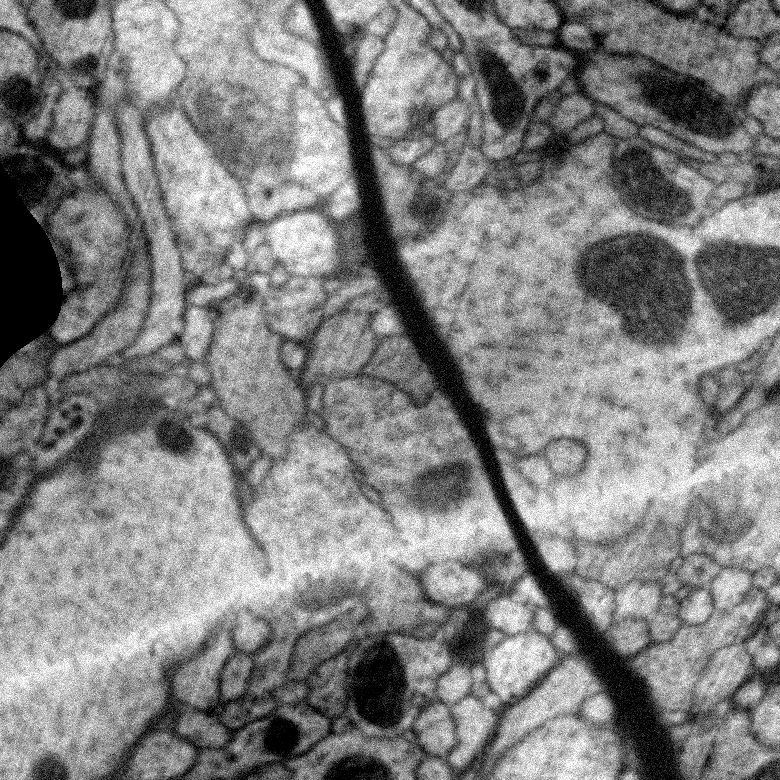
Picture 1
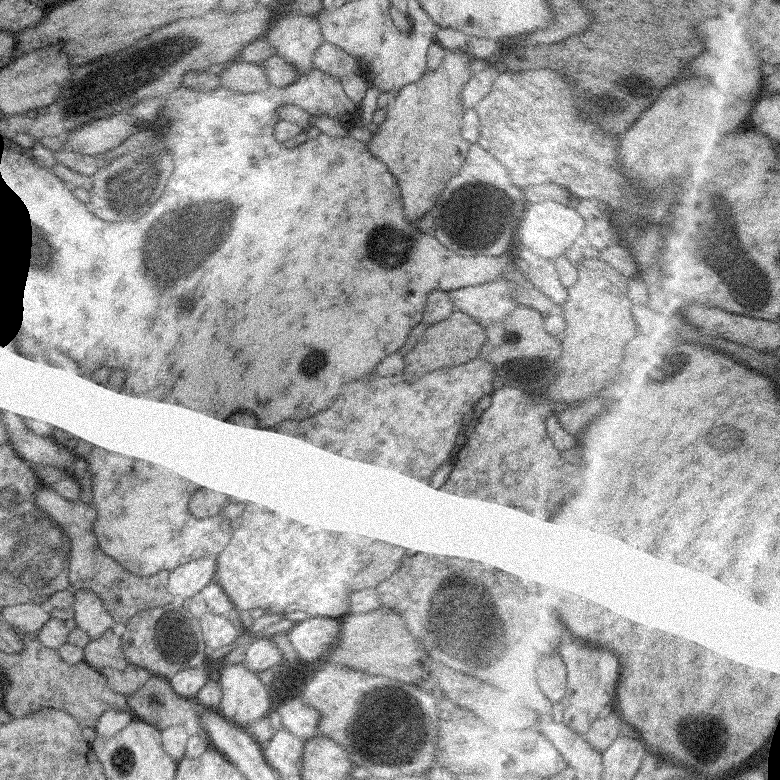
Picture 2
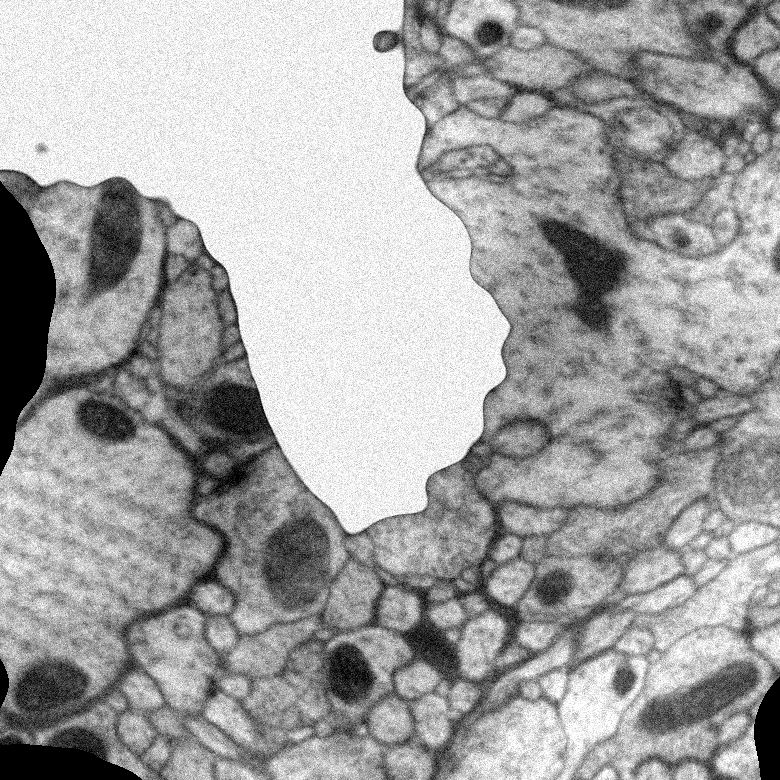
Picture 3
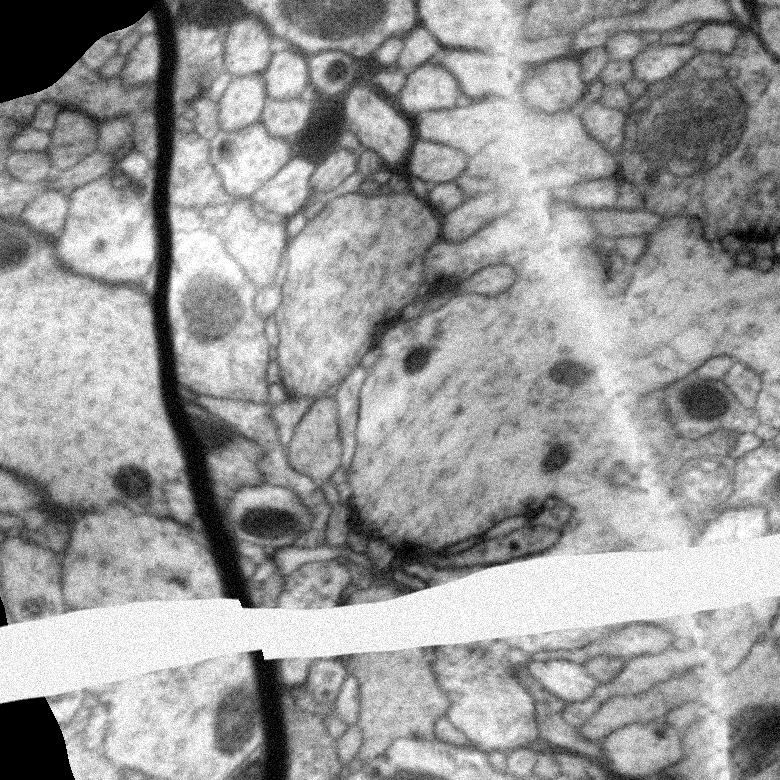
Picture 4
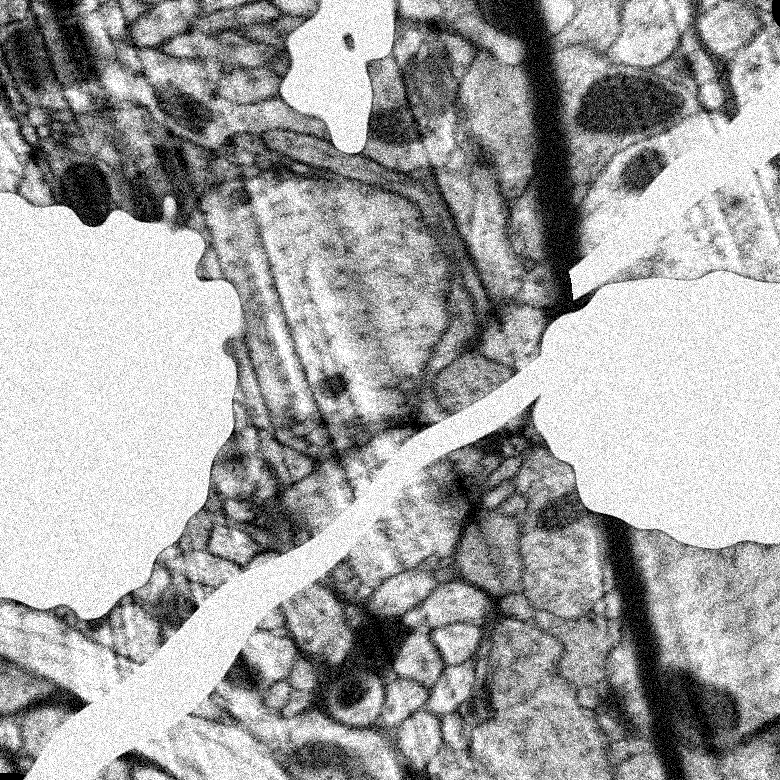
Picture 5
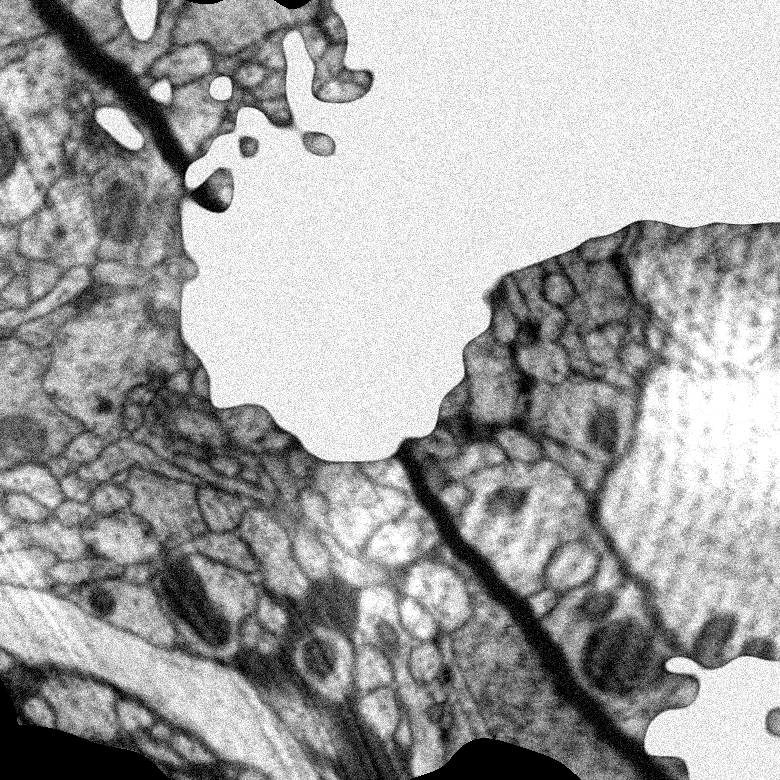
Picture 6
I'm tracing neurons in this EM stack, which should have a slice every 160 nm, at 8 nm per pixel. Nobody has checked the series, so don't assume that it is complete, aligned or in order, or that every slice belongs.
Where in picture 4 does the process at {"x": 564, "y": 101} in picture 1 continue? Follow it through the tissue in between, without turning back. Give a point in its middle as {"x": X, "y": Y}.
{"x": 635, "y": 638}

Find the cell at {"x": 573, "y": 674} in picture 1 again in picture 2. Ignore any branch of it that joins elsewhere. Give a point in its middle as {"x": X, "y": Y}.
{"x": 156, "y": 700}

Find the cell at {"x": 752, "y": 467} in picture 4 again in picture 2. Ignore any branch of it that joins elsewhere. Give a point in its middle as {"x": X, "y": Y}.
{"x": 105, "y": 134}

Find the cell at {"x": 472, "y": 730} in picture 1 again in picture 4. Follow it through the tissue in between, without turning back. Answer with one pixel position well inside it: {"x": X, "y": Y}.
{"x": 286, "y": 74}

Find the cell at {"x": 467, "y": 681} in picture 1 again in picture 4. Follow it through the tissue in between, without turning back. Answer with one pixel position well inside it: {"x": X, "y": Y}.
{"x": 286, "y": 118}

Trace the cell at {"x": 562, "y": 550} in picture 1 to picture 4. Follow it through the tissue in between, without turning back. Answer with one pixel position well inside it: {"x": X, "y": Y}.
{"x": 462, "y": 221}

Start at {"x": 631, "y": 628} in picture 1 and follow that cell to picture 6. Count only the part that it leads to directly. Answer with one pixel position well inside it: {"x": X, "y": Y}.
{"x": 108, "y": 497}

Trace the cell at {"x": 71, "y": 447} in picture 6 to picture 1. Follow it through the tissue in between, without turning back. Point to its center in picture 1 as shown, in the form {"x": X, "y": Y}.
{"x": 643, "y": 599}

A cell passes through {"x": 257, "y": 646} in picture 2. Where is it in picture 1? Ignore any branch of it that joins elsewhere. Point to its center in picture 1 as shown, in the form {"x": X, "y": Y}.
{"x": 501, "y": 613}

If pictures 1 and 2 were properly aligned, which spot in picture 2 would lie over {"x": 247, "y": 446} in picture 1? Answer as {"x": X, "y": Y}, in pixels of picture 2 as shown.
{"x": 563, "y": 421}

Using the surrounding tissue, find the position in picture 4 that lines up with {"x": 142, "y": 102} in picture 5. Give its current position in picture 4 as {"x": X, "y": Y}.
{"x": 677, "y": 496}

